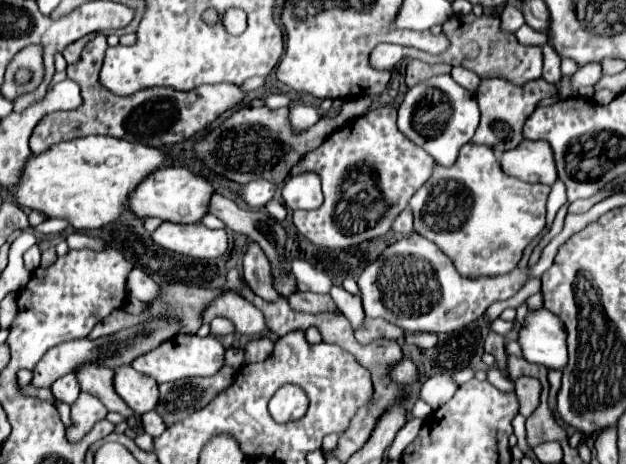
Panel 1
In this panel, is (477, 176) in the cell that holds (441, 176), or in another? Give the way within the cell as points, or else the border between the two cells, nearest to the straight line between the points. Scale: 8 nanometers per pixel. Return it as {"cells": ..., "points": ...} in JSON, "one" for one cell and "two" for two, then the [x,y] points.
{"cells":"one","points":[[459,175]]}

